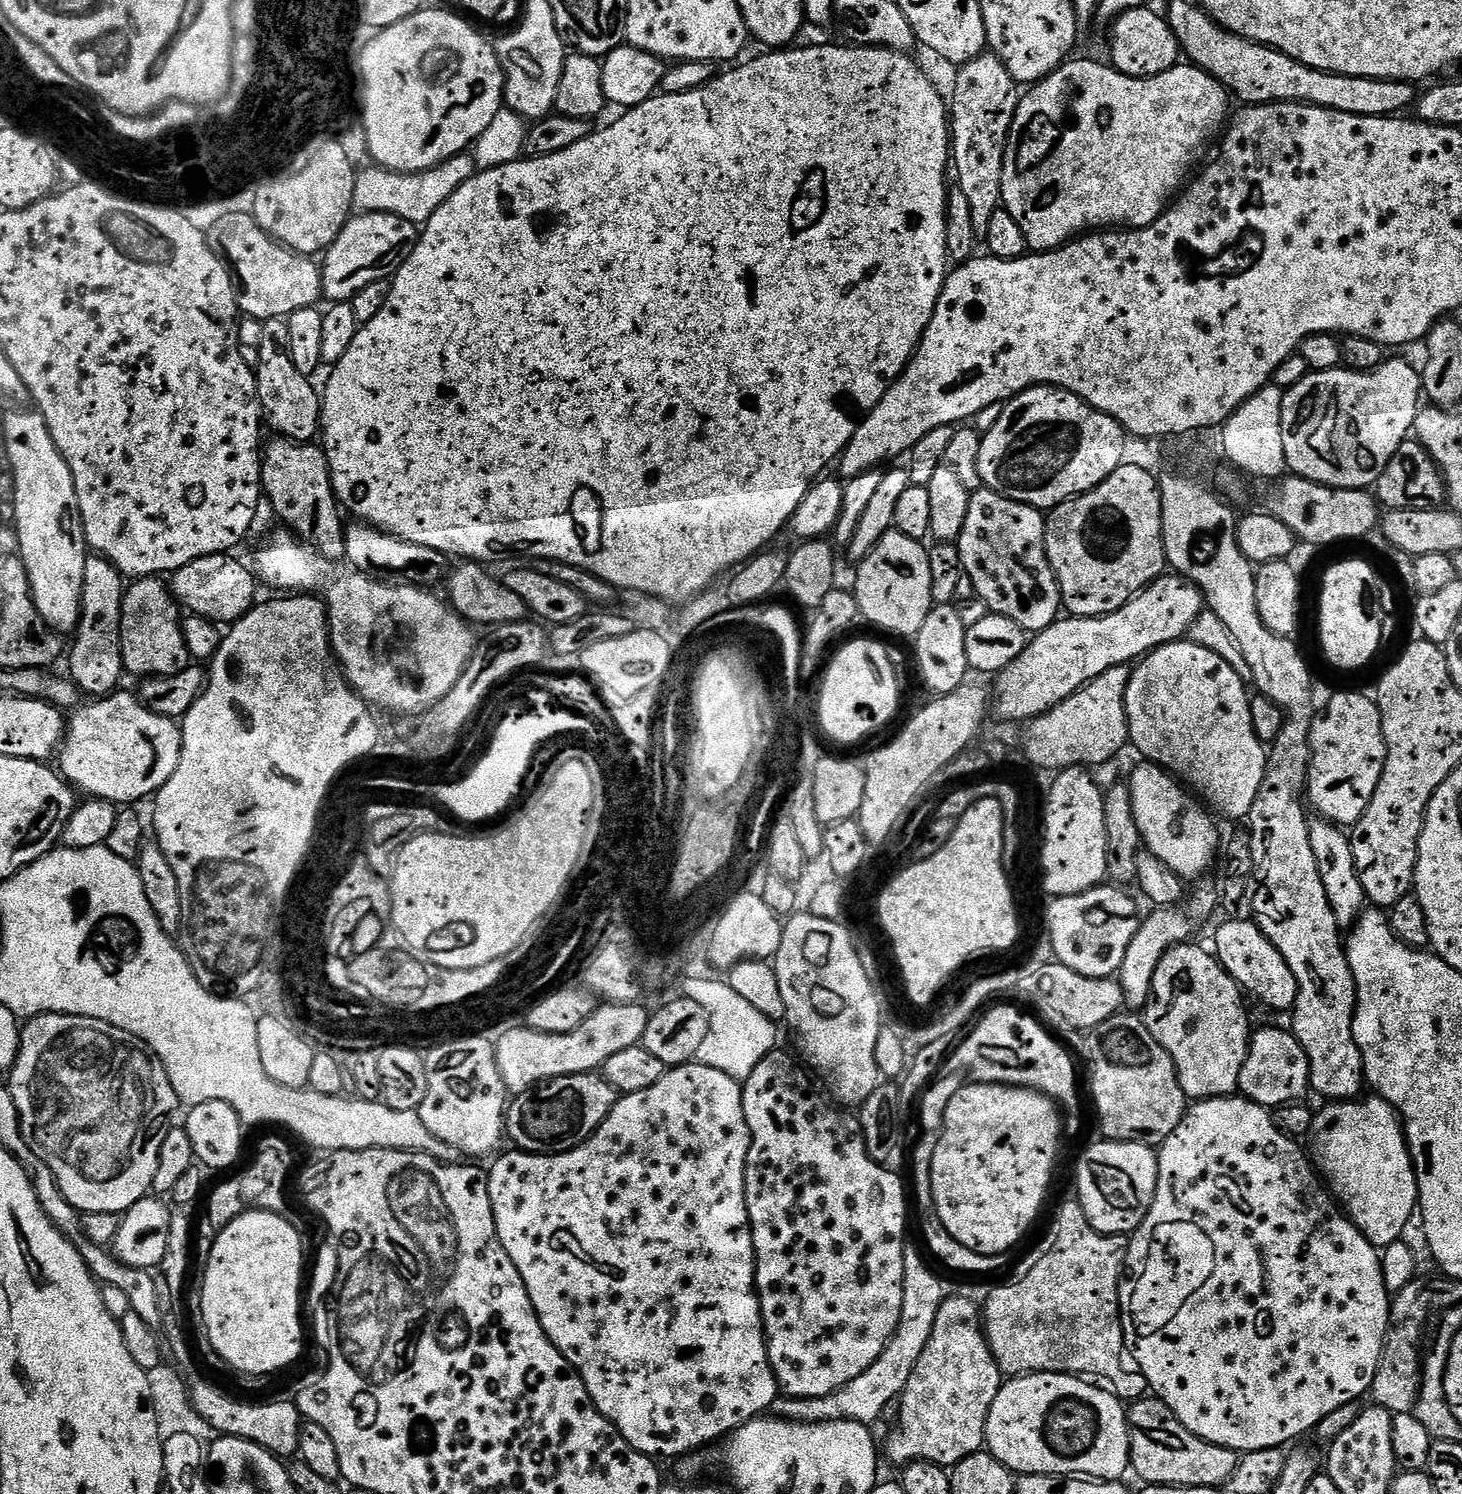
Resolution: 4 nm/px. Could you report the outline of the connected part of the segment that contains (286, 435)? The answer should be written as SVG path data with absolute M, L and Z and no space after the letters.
M272 340L266 341L260 348L260 365L257 363L254 371L267 427L269 424L276 431L273 433L285 440L315 441L321 431L322 396L318 388L312 385L313 381L301 374L298 366L294 366L287 351Z

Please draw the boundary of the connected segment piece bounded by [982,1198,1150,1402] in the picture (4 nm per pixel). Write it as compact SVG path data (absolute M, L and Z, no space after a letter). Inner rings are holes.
M1071 1199L1056 1212L1056 1225L1052 1228L1056 1237L1048 1253L1021 1280L998 1285L989 1294L988 1301L983 1301L984 1335L1005 1377L1028 1376L1031 1372L1066 1372L1069 1376L1109 1380L1104 1382L1125 1402L1143 1400L1150 1392L1146 1378L1135 1367L1124 1365L1126 1345L1120 1321L1120 1285L1126 1272L1128 1240L1124 1236L1104 1236L1094 1230L1079 1199Z

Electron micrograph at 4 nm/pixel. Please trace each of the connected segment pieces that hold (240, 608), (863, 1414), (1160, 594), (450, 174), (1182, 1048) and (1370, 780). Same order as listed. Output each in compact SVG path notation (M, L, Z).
M219 552L213 556L203 556L186 566L182 566L171 577L172 595L189 613L204 616L208 620L215 620L221 626L228 626L235 621L241 620L257 603L256 584L258 585L258 580L249 565L247 568L242 561L235 560L234 557L235 555Z
M912 1246L905 1247L904 1298L900 1327L892 1335L892 1341L888 1343L886 1350L882 1350L878 1362L874 1362L874 1366L870 1366L870 1370L866 1370L854 1382L829 1396L809 1400L785 1399L785 1404L779 1405L779 1415L789 1420L803 1420L805 1424L821 1424L827 1420L853 1420L859 1424L875 1425L880 1420L882 1410L890 1402L903 1397L904 1387L910 1382L910 1374L914 1374L914 1366L918 1366L918 1358L922 1358L922 1352L926 1350L926 1344L934 1334L938 1310L942 1310L945 1299L944 1284L928 1269L923 1254Z
M1161 574L1109 616L1058 618L1046 630L1035 633L1022 654L995 677L995 715L997 712L1000 720L1035 720L1106 670L1131 665L1155 648L1185 639L1205 608L1204 596L1195 584L1179 574Z
M502 108L474 145L478 165L471 160L471 155L461 154L446 161L445 164L440 164L437 168L431 168L429 172L392 172L388 168L371 166L372 168L366 169L365 172L363 169L357 175L352 203L361 213L385 212L394 214L398 218L406 218L411 224L424 226L469 178L476 175L478 168L486 170L509 164L510 161L519 159L525 148L526 121L524 117L512 109Z
M1196 942L1178 944L1162 958L1152 983L1152 999L1142 1012L1144 1025L1158 1038L1158 1042L1168 1051L1176 1067L1178 1082L1189 1101L1213 1100L1219 1096L1231 1096L1240 1087L1242 1066L1250 1043L1248 1012L1244 1009L1245 997L1239 984L1235 984L1230 974L1211 951L1199 948Z
M1336 692L1332 701L1325 706L1324 713L1315 717L1308 737L1312 743L1312 760L1308 763L1306 796L1311 807L1313 804L1323 819L1334 824L1355 826L1370 806L1374 790L1378 790L1378 782L1384 773L1384 764L1388 761L1388 747L1384 741L1379 706L1371 695L1363 696L1360 692Z

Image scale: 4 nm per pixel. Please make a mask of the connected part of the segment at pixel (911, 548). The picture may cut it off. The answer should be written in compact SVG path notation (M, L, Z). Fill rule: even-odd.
M891 530L870 550L869 556L859 562L854 595L863 619L888 632L915 637L922 622L926 622L928 611L934 607L929 549L924 547L921 541Z

